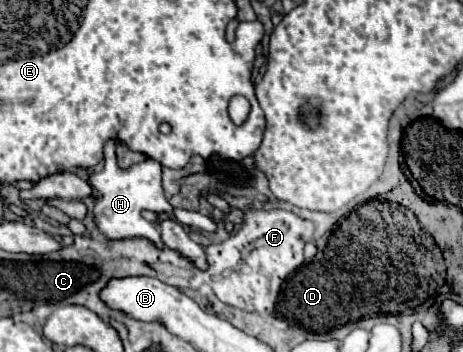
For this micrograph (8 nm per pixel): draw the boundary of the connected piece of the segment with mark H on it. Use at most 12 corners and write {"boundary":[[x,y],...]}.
{"boundary":[[117,142],[91,174],[99,194],[95,224],[111,240],[160,236],[143,218],[165,212],[161,164],[145,158],[127,170]]}

